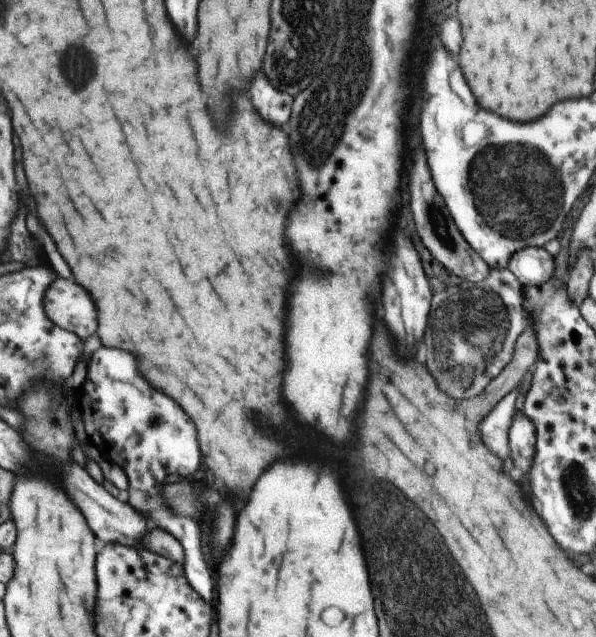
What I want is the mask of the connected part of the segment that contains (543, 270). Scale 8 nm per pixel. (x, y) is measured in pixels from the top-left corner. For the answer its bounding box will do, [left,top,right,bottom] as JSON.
[508,247,555,286]

